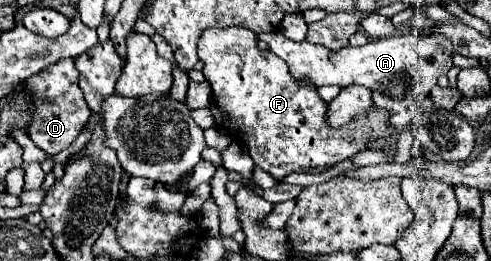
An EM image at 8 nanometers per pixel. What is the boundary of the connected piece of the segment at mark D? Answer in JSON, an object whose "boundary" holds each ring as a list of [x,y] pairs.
{"boundary":[[[66,58],[66,60],[60,60],[52,66],[48,66],[40,74],[28,78],[24,82],[24,88],[36,98],[50,100],[48,104],[40,104],[32,112],[32,126],[28,128],[30,140],[38,148],[42,148],[48,156],[54,156],[54,154],[66,150],[78,138],[78,134],[82,132],[82,128],[86,126],[86,122],[90,118],[88,104],[84,102],[82,90],[78,88],[78,70],[74,68],[74,60]]]}

